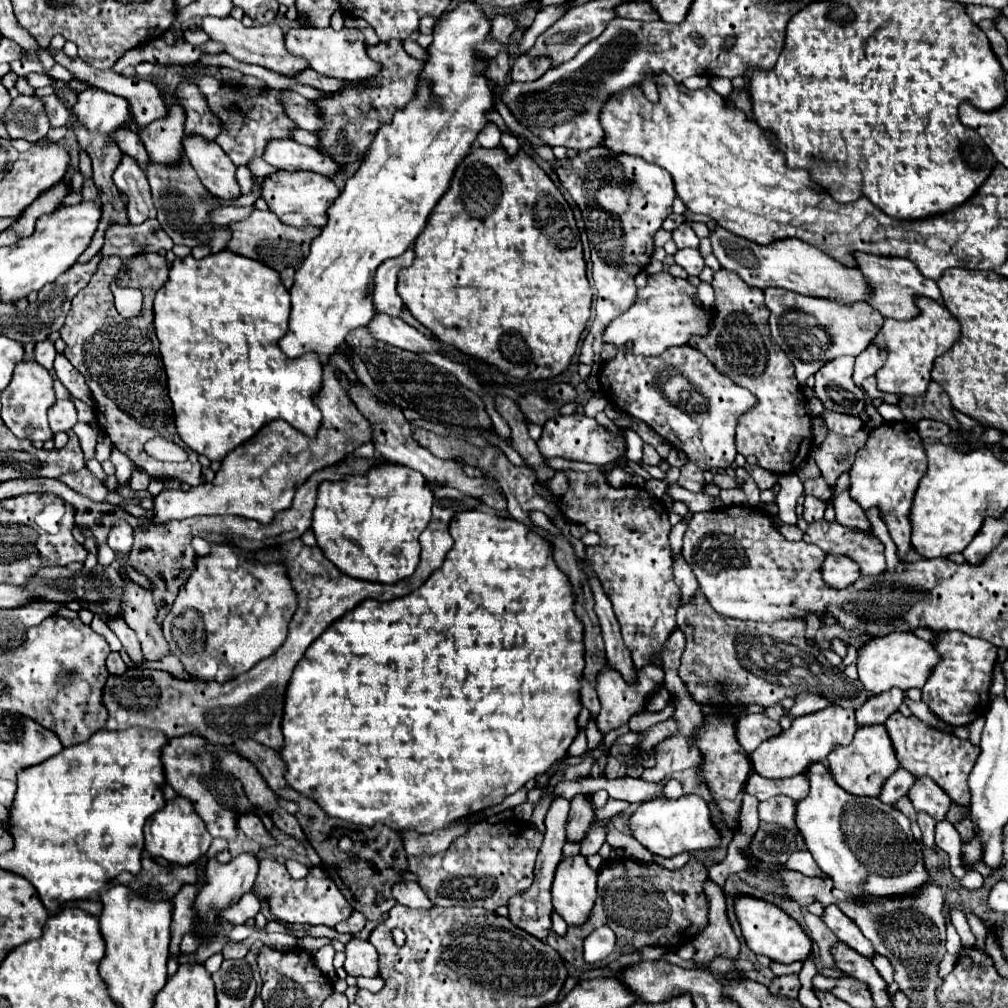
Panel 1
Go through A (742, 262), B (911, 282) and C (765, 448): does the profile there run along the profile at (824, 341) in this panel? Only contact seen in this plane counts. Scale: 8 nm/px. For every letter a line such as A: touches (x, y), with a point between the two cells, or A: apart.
A: touches (814, 296)
B: touches (875, 309)
C: touches (776, 343)

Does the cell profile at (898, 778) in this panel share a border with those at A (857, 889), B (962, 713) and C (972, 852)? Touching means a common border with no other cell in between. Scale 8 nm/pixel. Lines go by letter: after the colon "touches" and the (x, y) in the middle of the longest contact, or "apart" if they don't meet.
A: touches (883, 802)
B: apart
C: apart

